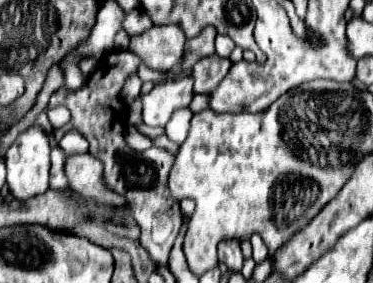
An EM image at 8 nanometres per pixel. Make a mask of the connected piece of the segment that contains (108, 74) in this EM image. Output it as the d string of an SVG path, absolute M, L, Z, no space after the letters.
M113 51L103 61L103 77L91 77L79 91L55 91L51 95L49 109L57 105L65 105L71 111L71 121L61 129L53 129L53 137L55 141L61 141L65 131L69 131L71 127L79 129L85 135L85 139L89 141L89 153L101 159L105 165L105 171L103 171L105 183L109 185L111 191L127 199L127 205L141 227L139 241L143 249L147 249L147 253L157 265L169 267L169 251L183 223L179 203L171 197L167 187L167 177L169 177L175 155L157 147L151 147L143 153L135 153L133 149L127 147L123 139L127 109L121 103L119 95L121 95L121 87L125 79L137 71L139 63L141 63L139 57L135 57L135 53L131 51Z

